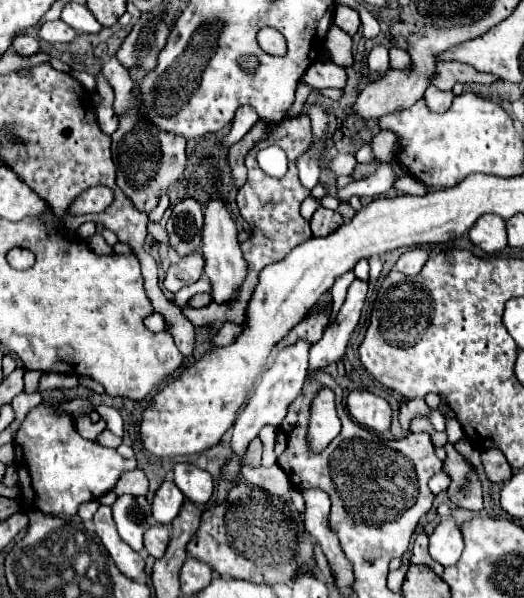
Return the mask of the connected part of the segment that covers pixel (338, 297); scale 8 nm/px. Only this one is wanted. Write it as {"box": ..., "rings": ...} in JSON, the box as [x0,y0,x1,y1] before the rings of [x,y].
{"box":[329,271,355,325],"rings":[[[347,271],[345,275],[341,275],[341,277],[335,281],[335,285],[333,285],[333,289],[331,289],[331,297],[333,297],[333,313],[331,314],[329,325],[334,321],[341,305],[343,305],[347,287],[353,283],[353,279],[355,279],[353,271]]]}

